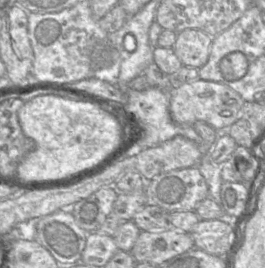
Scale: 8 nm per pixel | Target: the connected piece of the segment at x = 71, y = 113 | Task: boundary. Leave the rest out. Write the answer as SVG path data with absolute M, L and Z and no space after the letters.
M52 93L25 102L18 110L18 120L25 136L35 143L35 148L22 159L17 168L16 174L23 181L61 181L88 171L108 160L131 136L131 129L112 112L88 101L72 100Z

